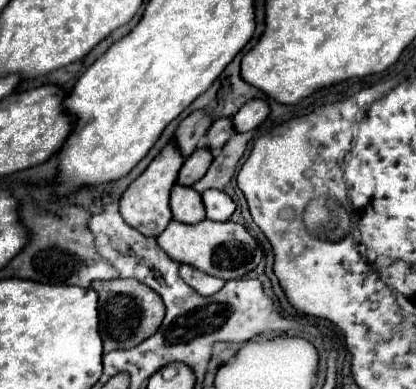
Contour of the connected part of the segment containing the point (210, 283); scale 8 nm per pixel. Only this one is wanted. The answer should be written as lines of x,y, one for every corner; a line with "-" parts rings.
188,265
180,267
180,277
202,297
210,297
224,287
222,279
216,279
216,277
212,277
208,273
202,273
202,271
198,271
194,267
188,267

